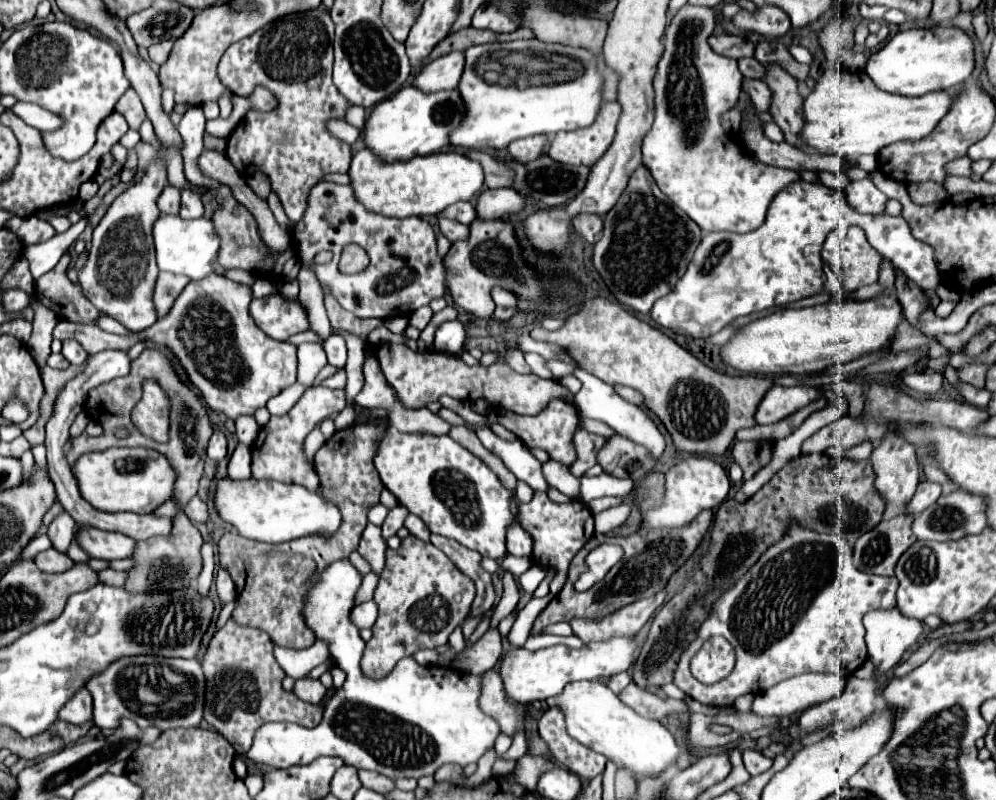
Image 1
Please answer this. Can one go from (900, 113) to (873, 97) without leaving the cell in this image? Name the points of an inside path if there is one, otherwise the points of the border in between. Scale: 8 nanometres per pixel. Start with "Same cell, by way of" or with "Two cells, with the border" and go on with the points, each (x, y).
Same cell, by way of (889, 103)

